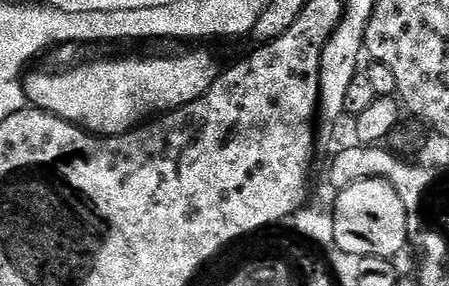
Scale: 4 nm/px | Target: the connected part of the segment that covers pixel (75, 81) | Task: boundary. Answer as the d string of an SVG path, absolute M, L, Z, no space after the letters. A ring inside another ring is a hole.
M184 52L181 56L93 58L79 68L68 68L65 72L43 71L29 71L23 77L22 89L28 99L25 101L31 107L68 120L93 136L121 136L149 118L202 98L220 77L222 64L208 52Z

